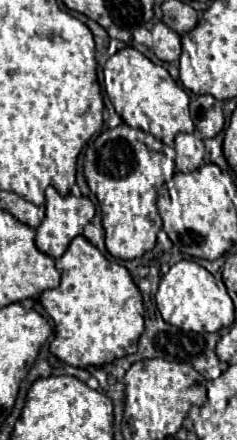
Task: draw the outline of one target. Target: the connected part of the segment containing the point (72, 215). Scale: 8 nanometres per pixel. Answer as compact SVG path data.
M48 186L44 206L46 216L36 228L36 246L44 254L60 258L70 240L82 234L82 228L94 218L94 204L86 196L60 196Z

